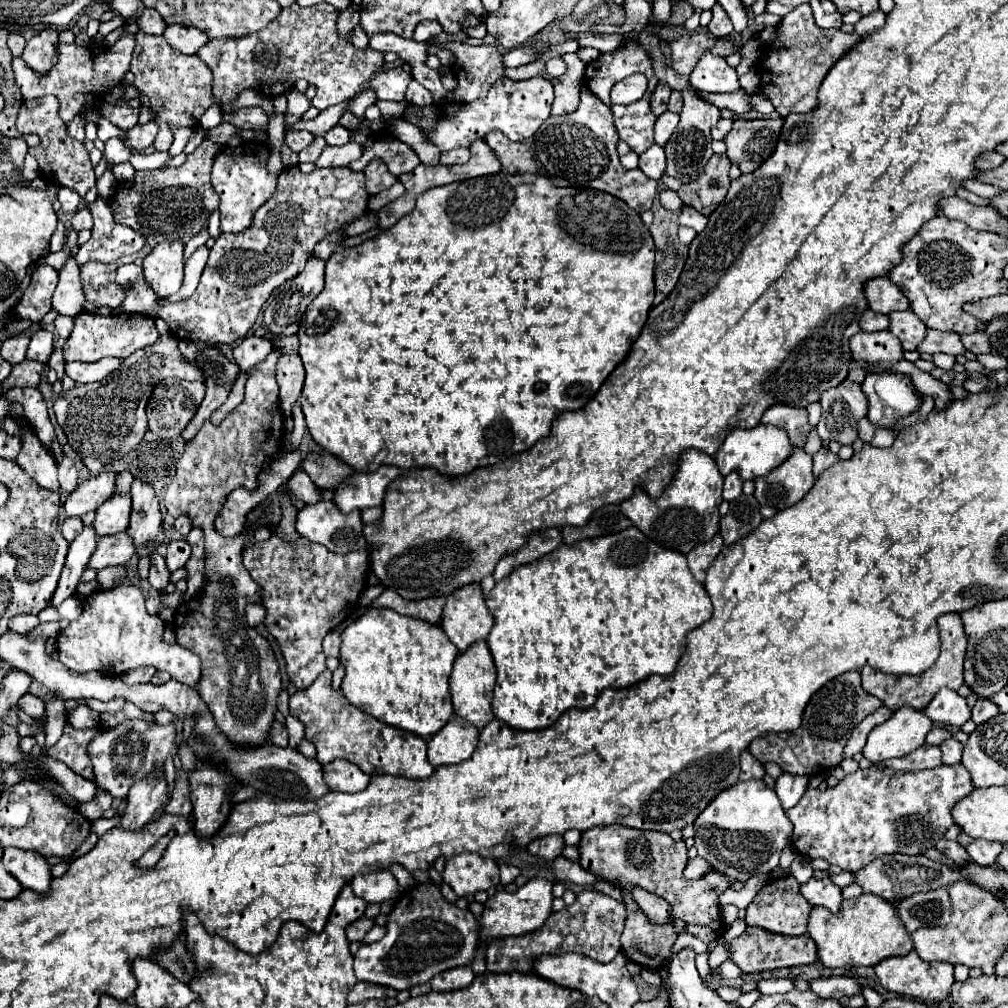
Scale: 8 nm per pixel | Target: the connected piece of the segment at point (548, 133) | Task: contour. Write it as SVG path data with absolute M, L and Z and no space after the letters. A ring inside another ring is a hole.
M587 87L581 91L579 109L571 115L551 115L539 131L525 141L509 141L503 133L489 133L485 143L499 157L503 171L507 173L535 173L547 177L557 187L591 187L611 193L625 201L633 211L641 213L651 209L655 195L659 193L659 181L645 177L639 169L625 169L619 163L617 153L617 129L613 125L613 113L609 105L597 99Z

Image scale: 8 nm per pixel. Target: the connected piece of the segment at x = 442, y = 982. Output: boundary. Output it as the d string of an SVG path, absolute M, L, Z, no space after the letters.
M469 965L461 967L461 969L449 969L445 973L439 973L437 977L431 979L431 989L433 991L455 991L455 989L463 989L473 981L473 971L469 969Z

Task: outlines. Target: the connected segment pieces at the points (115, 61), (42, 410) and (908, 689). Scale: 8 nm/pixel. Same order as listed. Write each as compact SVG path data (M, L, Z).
M123 33L113 47L79 47L73 45L59 45L59 61L49 71L49 75L39 77L23 63L23 59L13 59L13 73L15 83L21 89L25 99L35 99L37 95L55 95L61 103L61 119L69 123L75 115L85 109L85 103L91 103L93 109L103 101L103 95L121 83L123 75L130 70L131 53L135 47L135 35Z
M11 389L7 399L23 405L25 417L29 419L29 425L37 433L39 441L59 461L63 457L63 451L55 439L55 431L53 431L53 425L49 421L49 415L47 415L47 405L45 405L43 395L37 389Z
M953 613L941 615L939 617L939 633L941 633L941 655L925 673L921 673L917 677L913 677L913 675L895 677L895 675L885 675L881 671L875 671L873 667L863 667L861 669L863 689L869 695L875 695L877 699L881 699L885 703L885 707L889 707L891 711L897 711L901 705L923 711L925 705L929 705L929 701L941 687L949 687L949 689L957 691L963 685L963 661L965 661L965 651L967 651L967 637L963 631L961 617L953 615Z

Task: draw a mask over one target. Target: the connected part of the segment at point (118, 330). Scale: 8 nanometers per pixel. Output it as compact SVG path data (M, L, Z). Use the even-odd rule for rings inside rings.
M79 313L75 317L75 327L65 341L65 361L99 361L103 357L121 357L127 359L137 349L145 349L153 345L159 339L159 331L155 327L155 321L147 315L137 313L119 313L119 315L97 315L97 313Z

